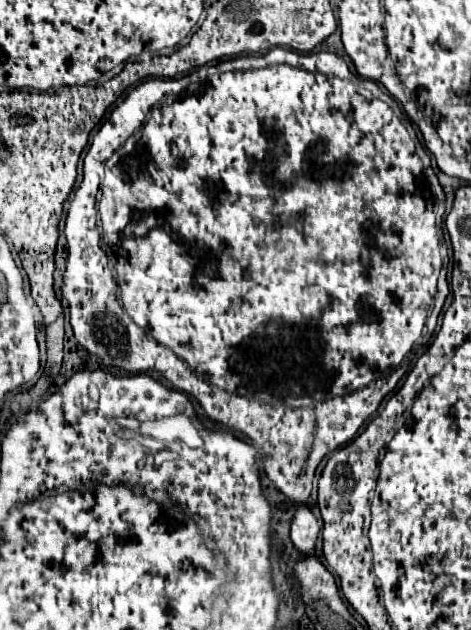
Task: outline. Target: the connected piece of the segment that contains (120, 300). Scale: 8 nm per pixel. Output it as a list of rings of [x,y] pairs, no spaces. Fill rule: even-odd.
[[[275,47],[265,55],[247,55],[246,58],[240,56],[220,61],[211,70],[208,70],[208,66],[202,66],[192,74],[182,76],[180,80],[154,78],[150,82],[138,84],[112,110],[108,120],[94,134],[92,146],[84,158],[84,180],[68,202],[64,226],[68,260],[60,294],[68,302],[70,324],[78,344],[84,346],[90,354],[98,356],[108,368],[118,368],[126,374],[162,374],[174,390],[196,398],[208,420],[250,438],[250,442],[262,450],[258,452],[258,478],[266,470],[265,476],[296,506],[290,536],[294,546],[308,556],[314,554],[314,544],[320,530],[318,520],[320,524],[323,523],[318,506],[314,505],[312,510],[308,508],[308,496],[320,460],[326,454],[329,457],[332,454],[330,452],[336,448],[352,442],[350,440],[357,438],[356,432],[362,428],[362,424],[368,418],[370,421],[374,418],[370,416],[378,411],[384,396],[392,392],[400,378],[408,373],[410,362],[406,359],[413,354],[414,342],[418,339],[425,341],[425,345],[430,342],[450,293],[446,275],[449,256],[448,252],[443,252],[447,251],[443,237],[446,200],[430,163],[430,154],[418,140],[414,125],[401,106],[384,93],[378,83],[352,74],[345,59],[335,53],[300,54]],[[290,394],[308,396],[314,400],[314,406],[304,406],[292,398],[290,402],[284,402],[284,398]]]

